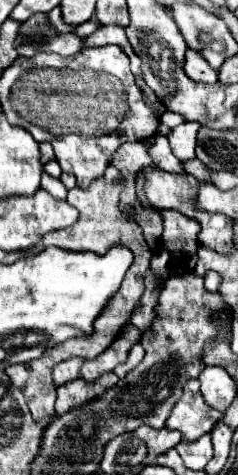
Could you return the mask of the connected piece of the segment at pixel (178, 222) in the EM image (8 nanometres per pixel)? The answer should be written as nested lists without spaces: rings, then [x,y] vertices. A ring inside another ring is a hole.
[[[162,210],[164,218],[164,234],[162,242],[164,248],[170,252],[172,258],[188,258],[194,256],[198,250],[198,232],[200,226],[194,218],[186,218],[184,214]]]

